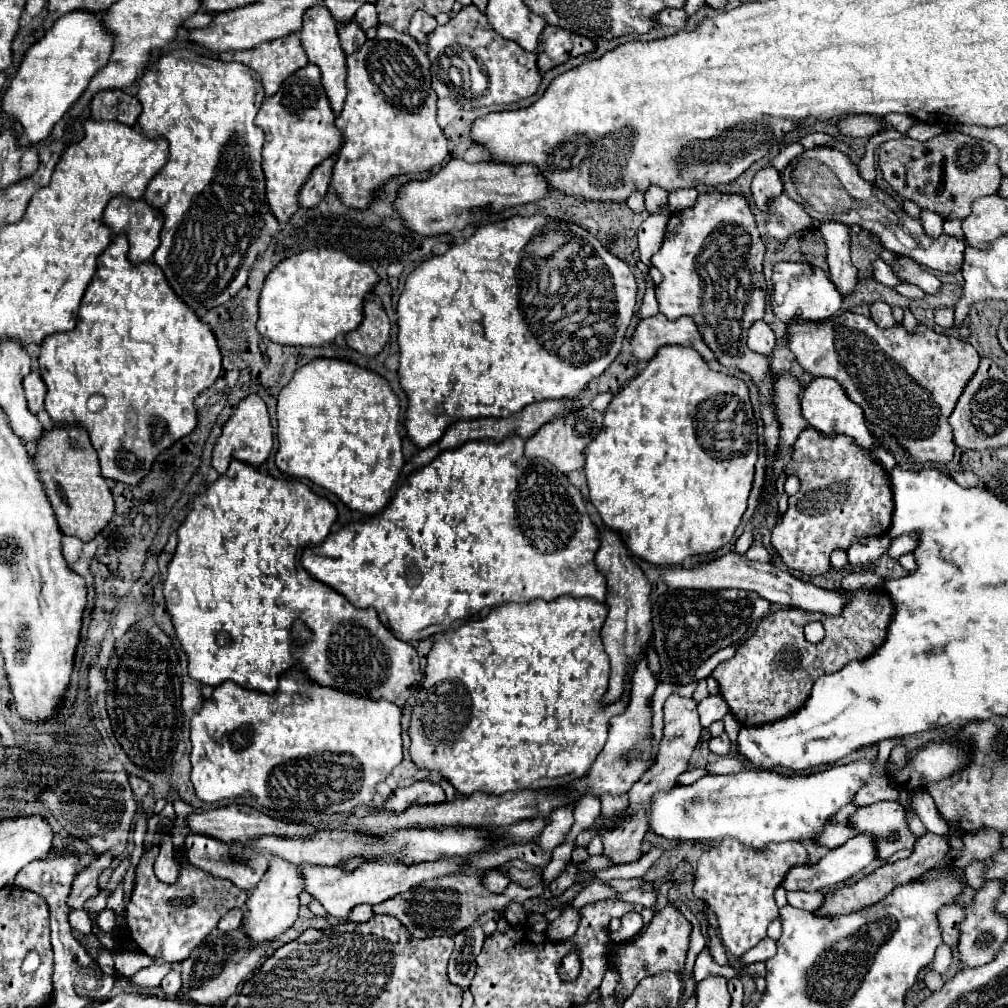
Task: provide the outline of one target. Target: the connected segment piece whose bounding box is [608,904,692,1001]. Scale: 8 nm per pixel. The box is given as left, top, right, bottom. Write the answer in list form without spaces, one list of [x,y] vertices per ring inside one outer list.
[[[668,904],[666,908],[662,908],[654,914],[652,922],[648,924],[648,928],[641,933],[638,940],[625,941],[624,944],[612,942],[610,950],[608,950],[608,961],[620,974],[614,996],[618,1000],[626,1000],[642,979],[654,976],[658,972],[664,972],[664,970],[682,972],[686,952],[688,952],[690,932],[692,932],[692,924],[686,920],[686,916],[676,906]]]

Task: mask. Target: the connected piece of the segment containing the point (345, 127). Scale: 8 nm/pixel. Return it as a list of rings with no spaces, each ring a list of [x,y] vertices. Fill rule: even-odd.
[[[380,24],[376,38],[366,40],[358,52],[348,56],[348,96],[336,122],[344,132],[344,146],[334,164],[332,188],[342,202],[352,208],[366,208],[366,198],[374,188],[396,174],[426,172],[442,164],[448,156],[448,140],[436,122],[436,92],[430,84],[430,62],[424,46],[410,34],[394,30],[390,24]]]

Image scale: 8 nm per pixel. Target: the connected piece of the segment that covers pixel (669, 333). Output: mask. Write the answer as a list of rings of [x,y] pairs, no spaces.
[[[656,314],[656,316],[640,320],[640,324],[636,326],[636,330],[634,330],[632,338],[630,338],[632,356],[638,362],[652,360],[656,350],[666,346],[666,344],[696,346],[696,350],[706,358],[708,364],[716,362],[714,352],[706,346],[696,322],[690,320],[690,318],[668,320],[666,316]]]

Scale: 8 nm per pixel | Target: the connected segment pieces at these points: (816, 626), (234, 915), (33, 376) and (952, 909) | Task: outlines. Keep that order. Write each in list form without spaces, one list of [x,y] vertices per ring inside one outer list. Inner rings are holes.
[[[820,622],[809,623],[806,625],[804,633],[806,639],[813,644],[822,641],[825,636],[823,625]]]
[[[234,908],[234,910],[230,910],[230,912],[218,922],[218,928],[220,928],[222,932],[230,932],[230,930],[238,928],[240,924],[242,924],[242,910],[240,910],[240,908]]]
[[[30,372],[24,378],[24,392],[26,392],[28,410],[32,414],[38,414],[44,408],[44,394],[46,394],[46,386],[44,386],[44,382],[42,382],[38,372]]]
[[[944,906],[938,912],[938,920],[940,920],[944,944],[956,948],[958,938],[960,938],[960,924],[964,922],[964,908],[962,906]]]

